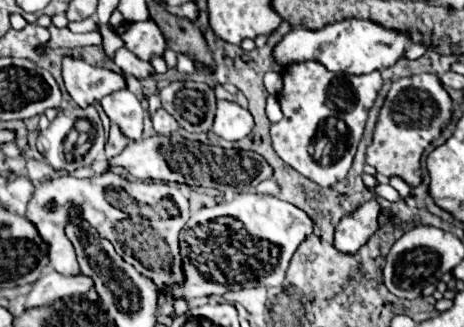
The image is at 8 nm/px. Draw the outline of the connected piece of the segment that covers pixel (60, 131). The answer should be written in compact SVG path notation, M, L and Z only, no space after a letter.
M75 106L71 112L59 110L57 118L49 124L49 128L39 132L39 136L37 136L37 150L45 156L45 160L53 168L57 168L57 170L69 168L69 164L65 160L65 152L63 152L63 142L65 142L69 130L73 128L75 120L77 118L89 118L89 116L97 116L93 106L87 108L87 110L81 110L81 108Z

